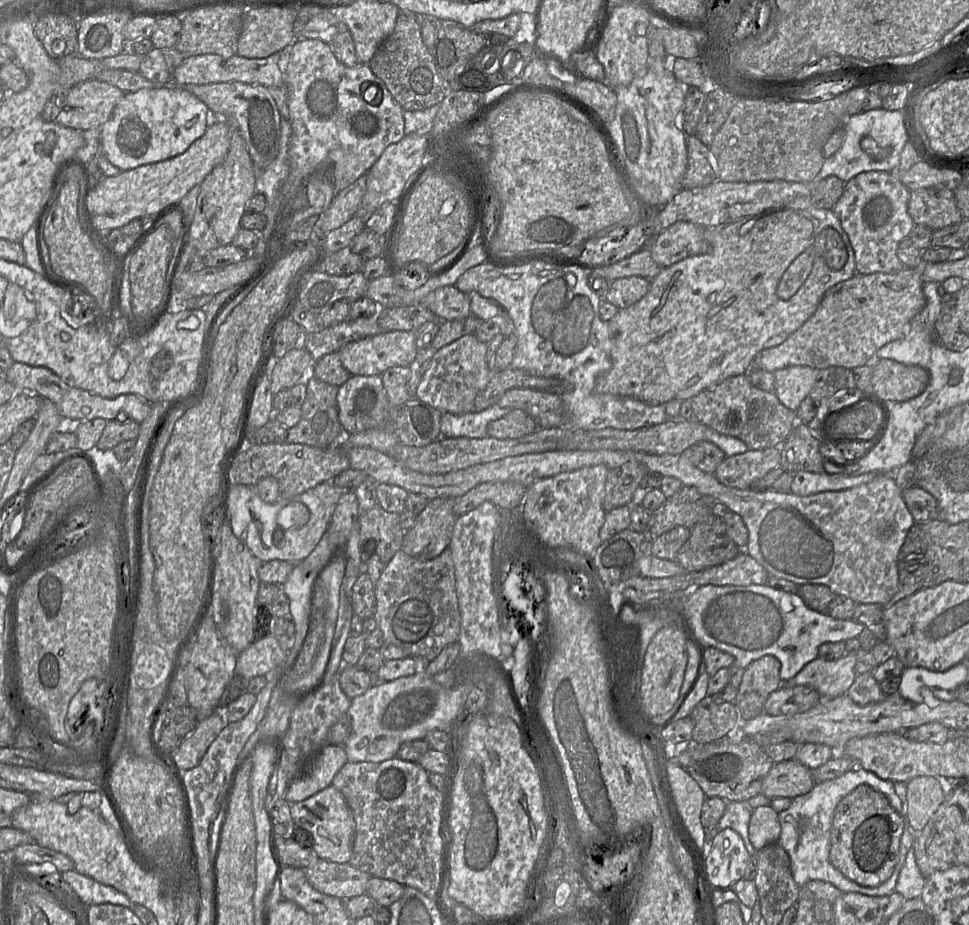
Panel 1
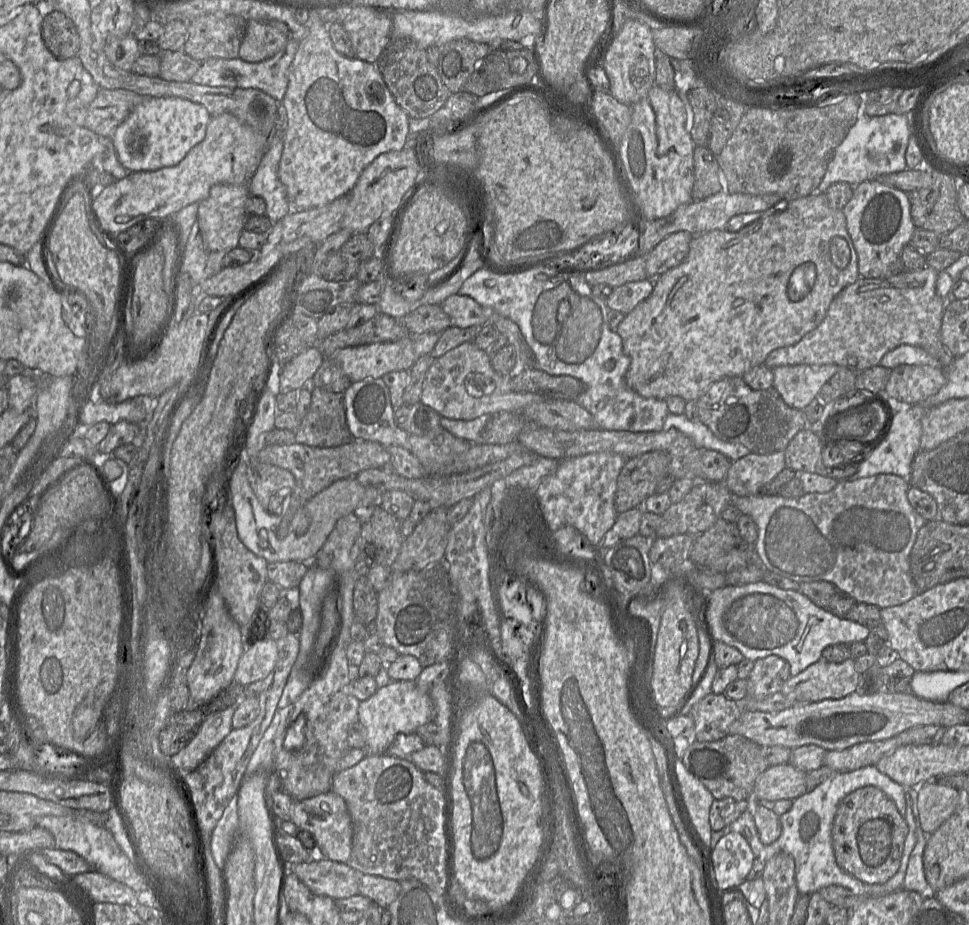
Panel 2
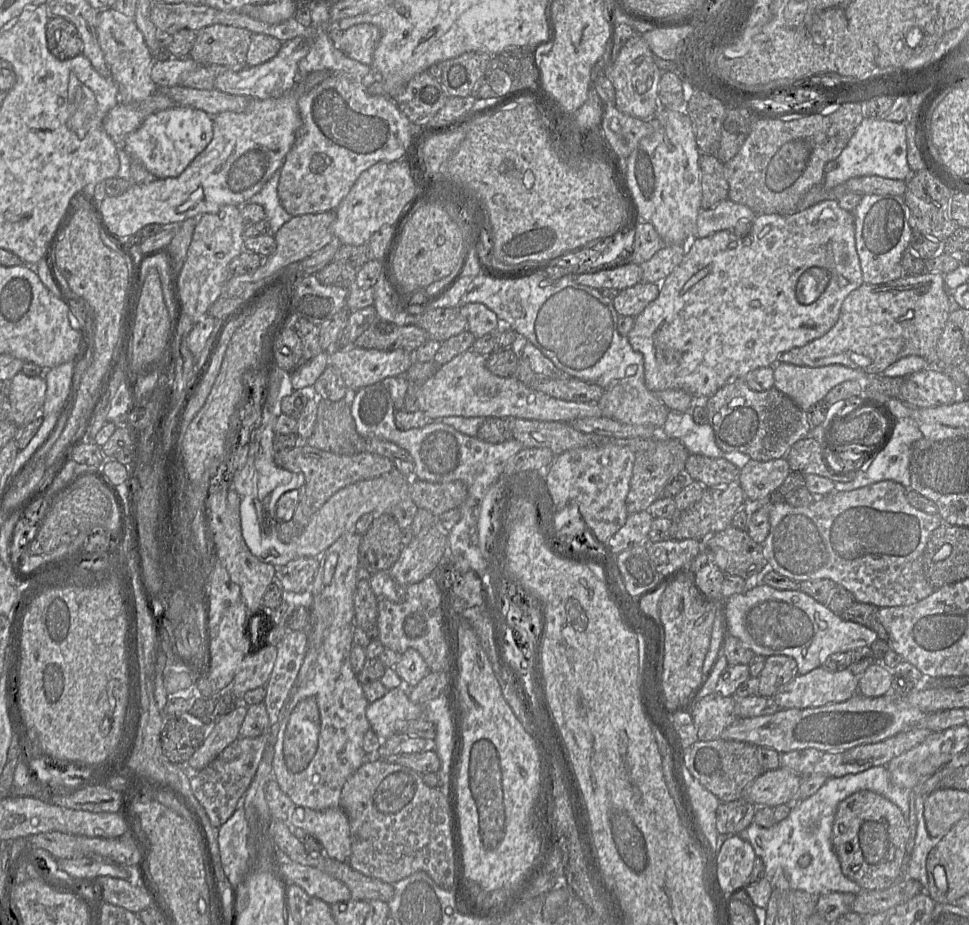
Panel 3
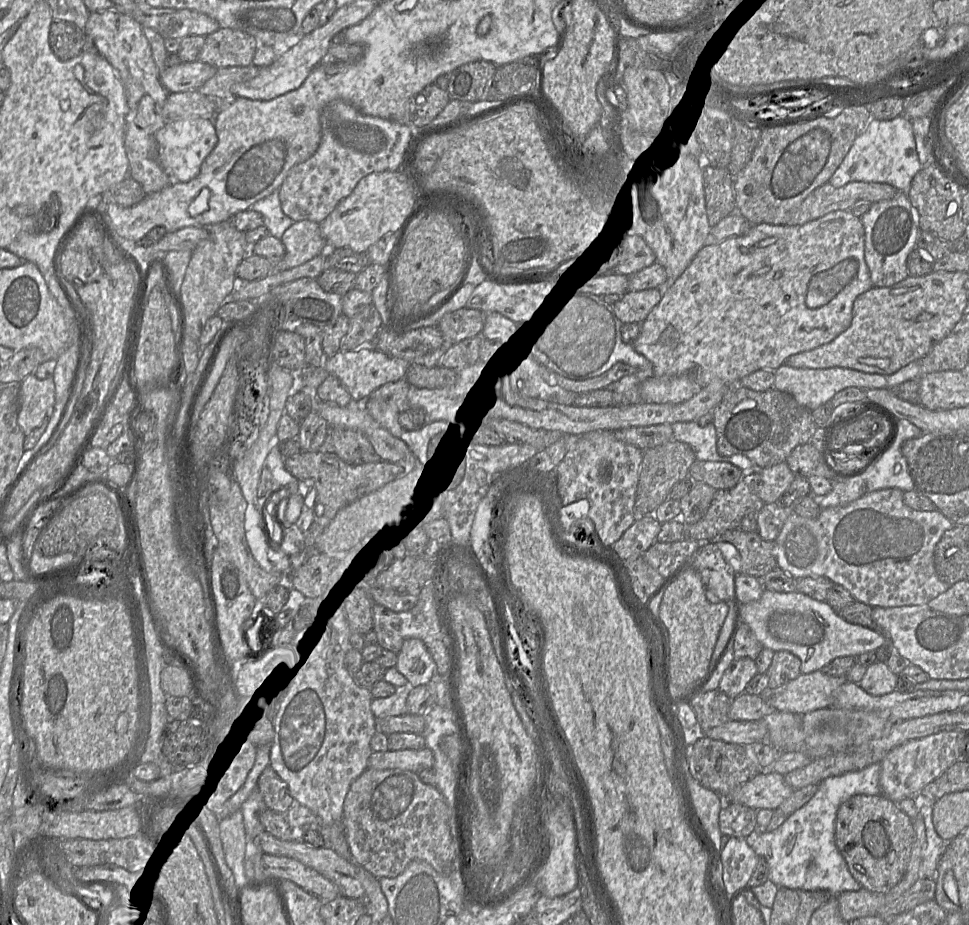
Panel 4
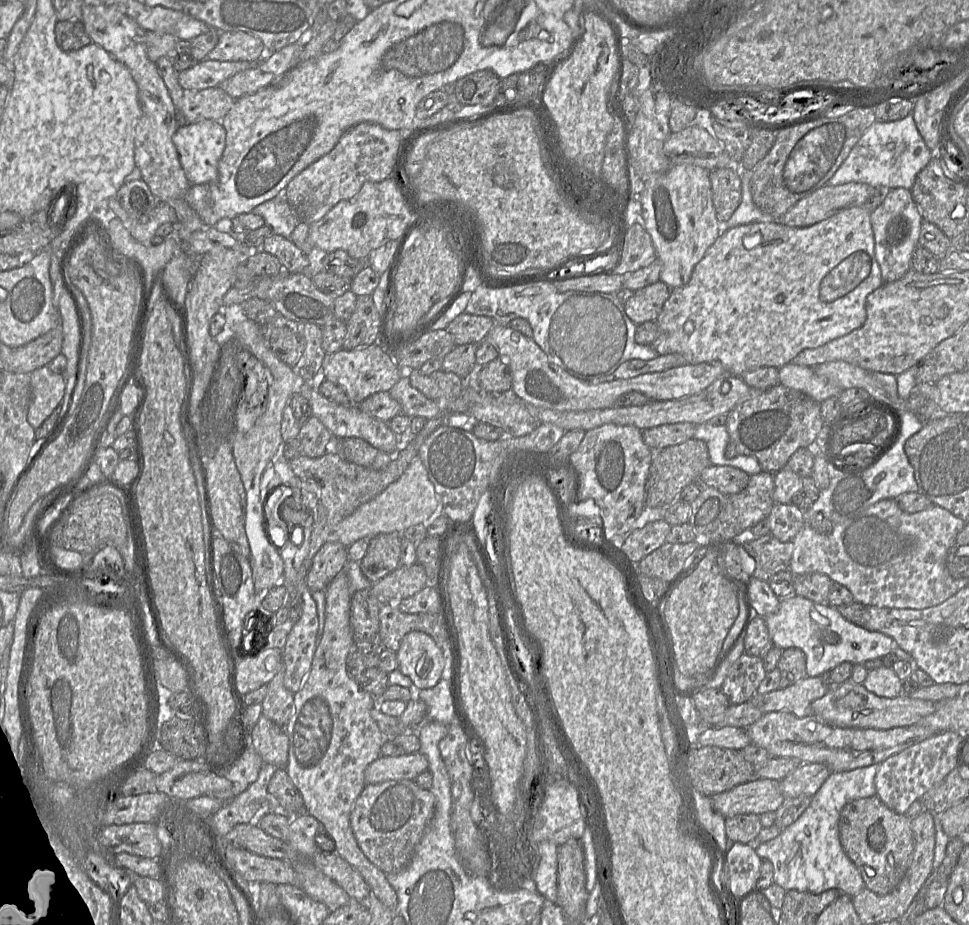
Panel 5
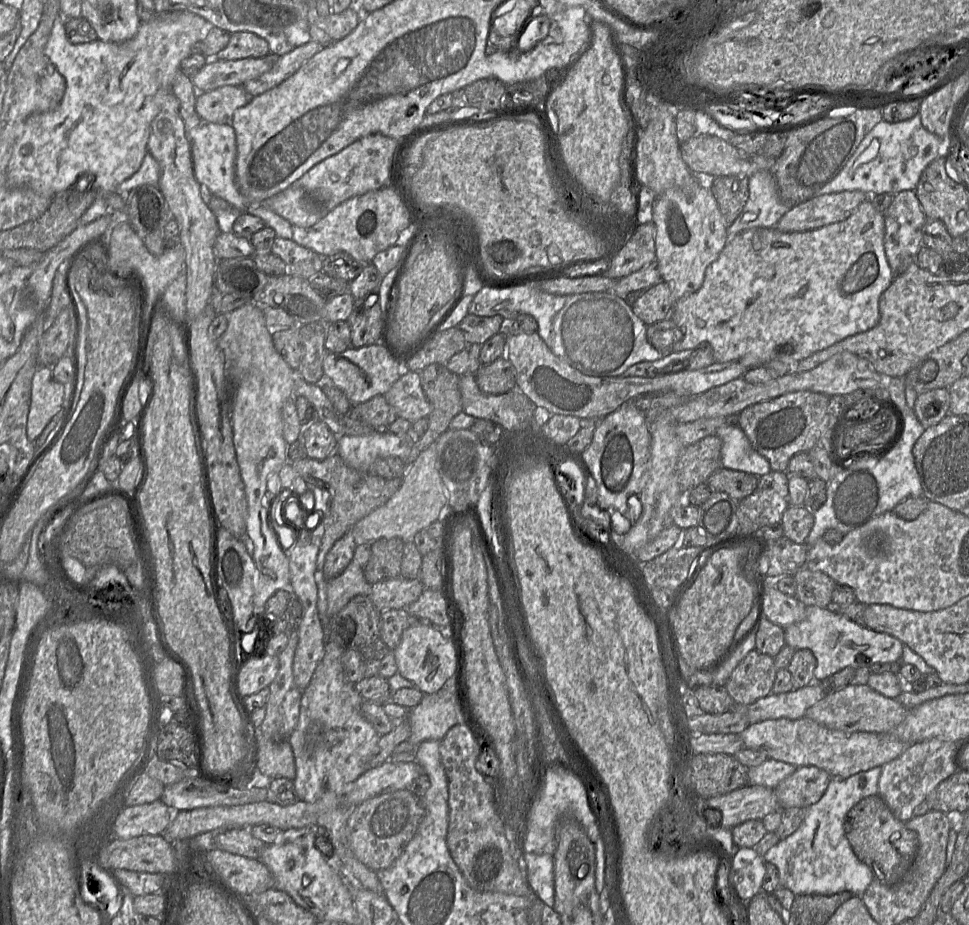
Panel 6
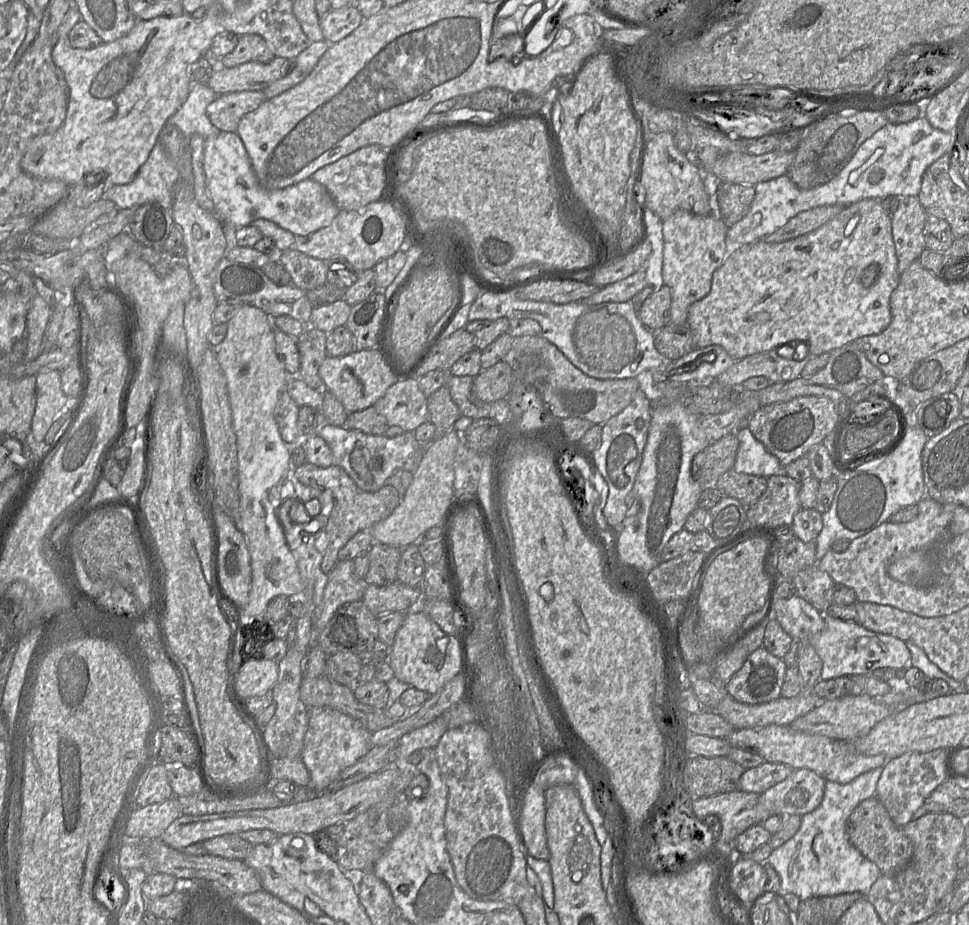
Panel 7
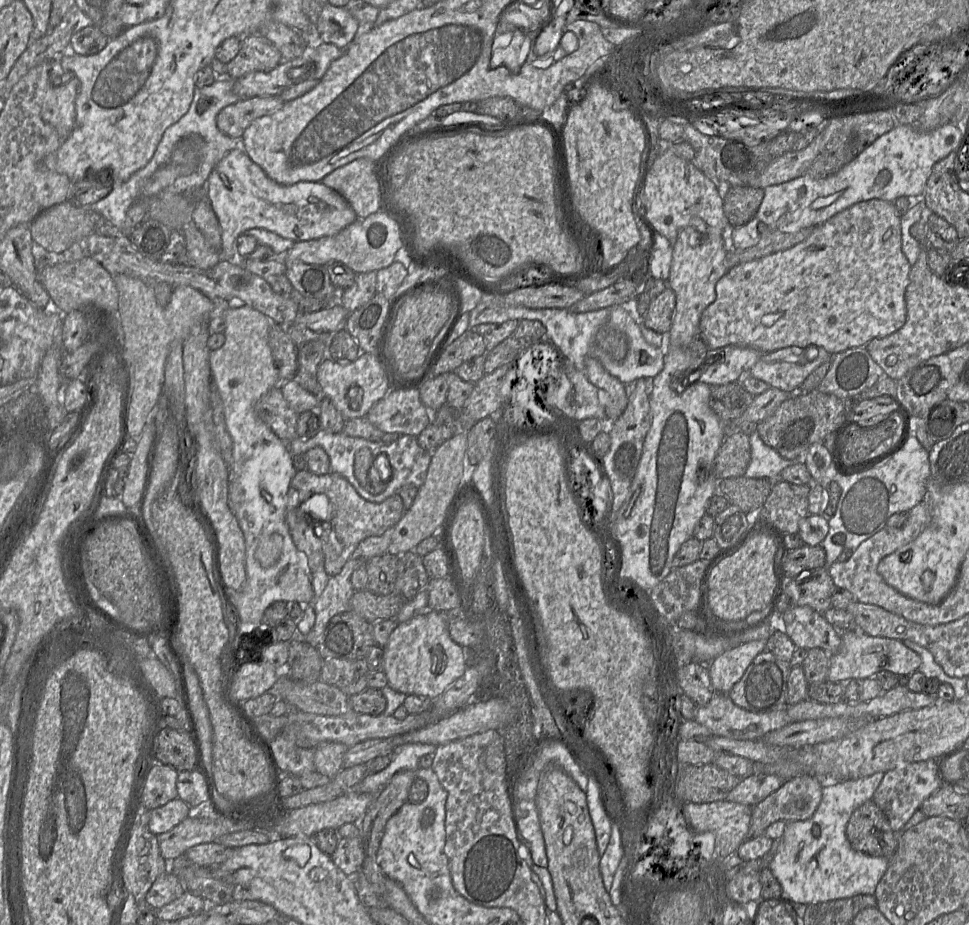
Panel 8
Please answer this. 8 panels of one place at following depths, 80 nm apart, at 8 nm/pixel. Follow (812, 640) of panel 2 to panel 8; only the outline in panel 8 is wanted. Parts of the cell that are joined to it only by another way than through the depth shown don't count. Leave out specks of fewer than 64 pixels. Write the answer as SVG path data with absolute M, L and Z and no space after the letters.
M862 630L841 631L841 648L830 656L826 680L846 683L851 679L864 680L874 677L878 672L886 670L900 677L908 677L918 671L921 657L909 649L901 640L884 637L873 637Z

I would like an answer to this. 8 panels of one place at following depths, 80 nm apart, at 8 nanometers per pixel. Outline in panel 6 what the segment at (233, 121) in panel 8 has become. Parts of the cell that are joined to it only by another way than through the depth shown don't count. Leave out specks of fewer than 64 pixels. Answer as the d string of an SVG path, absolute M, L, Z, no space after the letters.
M222 86L212 91L198 91L195 110L203 122L231 125L234 112L253 98L242 86Z

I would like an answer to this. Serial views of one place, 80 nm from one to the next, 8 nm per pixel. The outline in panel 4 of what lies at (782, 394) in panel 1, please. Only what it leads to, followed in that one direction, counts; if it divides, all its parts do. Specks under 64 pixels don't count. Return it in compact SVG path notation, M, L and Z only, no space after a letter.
M782 364L774 370L775 380L773 388L788 393L802 406L809 410L830 401L839 391L848 387L859 387L862 389L888 388L889 384L885 376L880 374L868 374L847 368L794 368Z

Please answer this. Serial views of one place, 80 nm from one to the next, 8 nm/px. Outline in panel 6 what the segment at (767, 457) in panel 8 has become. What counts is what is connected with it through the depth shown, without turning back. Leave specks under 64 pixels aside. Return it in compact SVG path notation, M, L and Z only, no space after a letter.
M738 425L720 427L716 435L722 441L722 467L761 477L771 472L769 461L759 454Z

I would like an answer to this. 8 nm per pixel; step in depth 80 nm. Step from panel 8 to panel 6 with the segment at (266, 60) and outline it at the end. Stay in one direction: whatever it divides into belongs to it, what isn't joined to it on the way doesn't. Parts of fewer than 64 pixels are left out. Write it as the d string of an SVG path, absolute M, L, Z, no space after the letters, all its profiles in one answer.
M252 32L231 33L228 45L216 54L219 60L262 58L270 53L268 42Z

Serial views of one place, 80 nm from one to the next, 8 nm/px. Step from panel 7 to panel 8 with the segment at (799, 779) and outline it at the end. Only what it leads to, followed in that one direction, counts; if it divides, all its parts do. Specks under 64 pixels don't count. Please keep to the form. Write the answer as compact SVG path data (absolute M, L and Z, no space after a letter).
M801 775L785 780L777 791L752 807L750 829L746 839L763 835L765 829L776 821L804 821L811 818L821 802L822 788L823 781L814 775Z

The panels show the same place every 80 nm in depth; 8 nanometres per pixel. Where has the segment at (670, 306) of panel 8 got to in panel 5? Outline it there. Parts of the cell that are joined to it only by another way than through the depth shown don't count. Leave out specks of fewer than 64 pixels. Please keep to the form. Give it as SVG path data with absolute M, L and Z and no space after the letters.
M662 281L636 290L624 302L625 313L637 325L655 321L670 293L671 288Z

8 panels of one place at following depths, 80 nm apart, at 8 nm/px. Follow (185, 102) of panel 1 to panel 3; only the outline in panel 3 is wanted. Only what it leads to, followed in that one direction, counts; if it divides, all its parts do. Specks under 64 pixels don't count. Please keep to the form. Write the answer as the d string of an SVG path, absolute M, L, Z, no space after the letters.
M189 106L173 108L149 115L125 140L125 150L140 161L157 178L177 177L211 142L213 116Z

